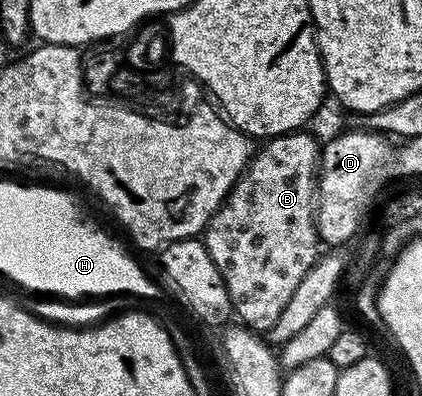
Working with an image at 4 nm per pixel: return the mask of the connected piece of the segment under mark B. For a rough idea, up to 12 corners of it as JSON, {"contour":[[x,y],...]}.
{"contour":[[272,136],[204,229],[269,333],[319,259],[319,141]]}

